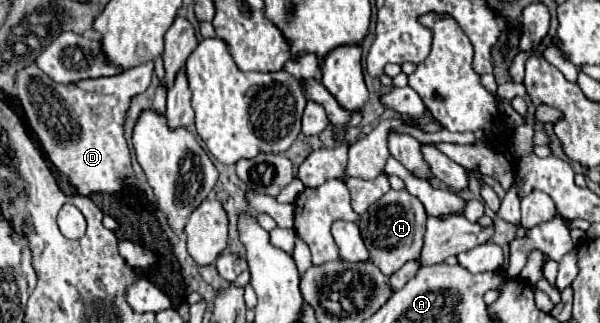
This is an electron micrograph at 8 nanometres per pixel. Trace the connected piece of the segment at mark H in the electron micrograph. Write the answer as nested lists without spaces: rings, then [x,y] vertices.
[[[389,190],[387,194],[383,194],[383,198],[369,206],[369,210],[361,214],[359,220],[359,230],[369,250],[371,262],[383,274],[389,276],[395,270],[399,270],[405,262],[417,260],[419,250],[423,246],[425,220],[427,220],[425,206],[421,202],[415,202],[415,198],[407,190]]]

